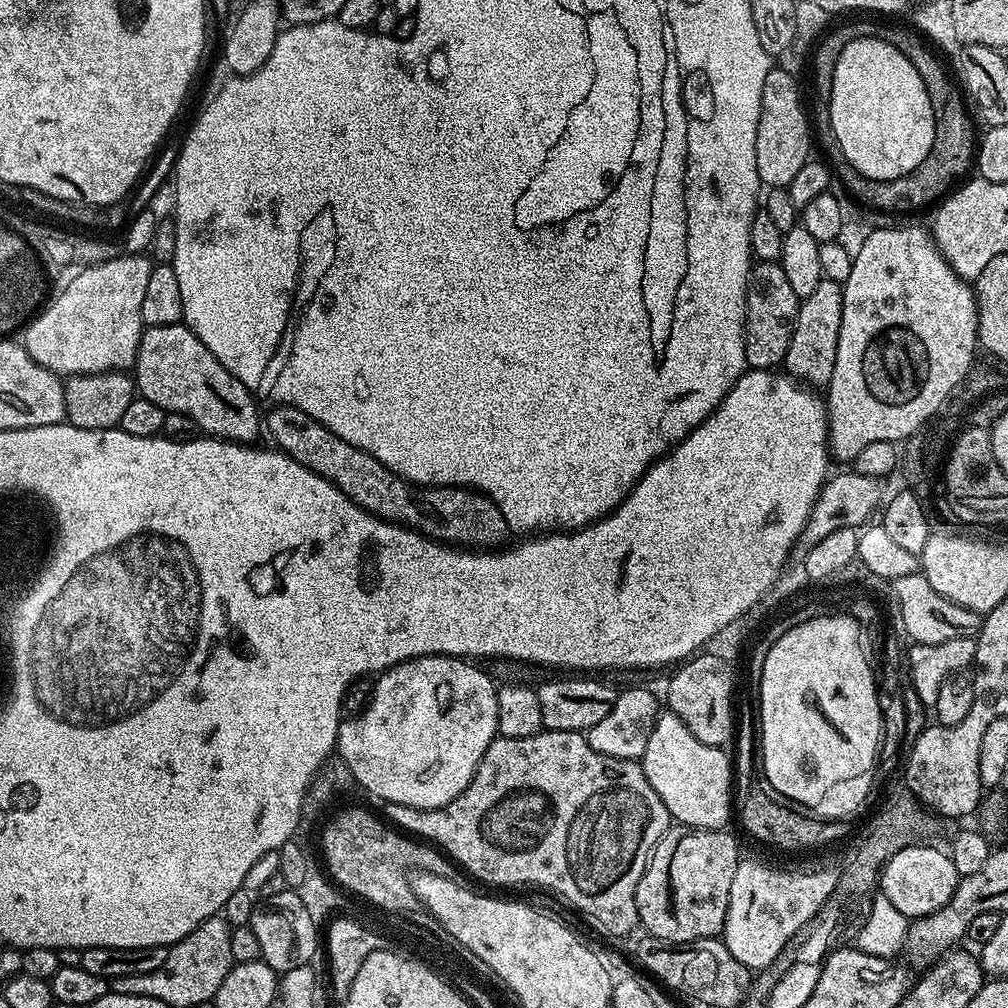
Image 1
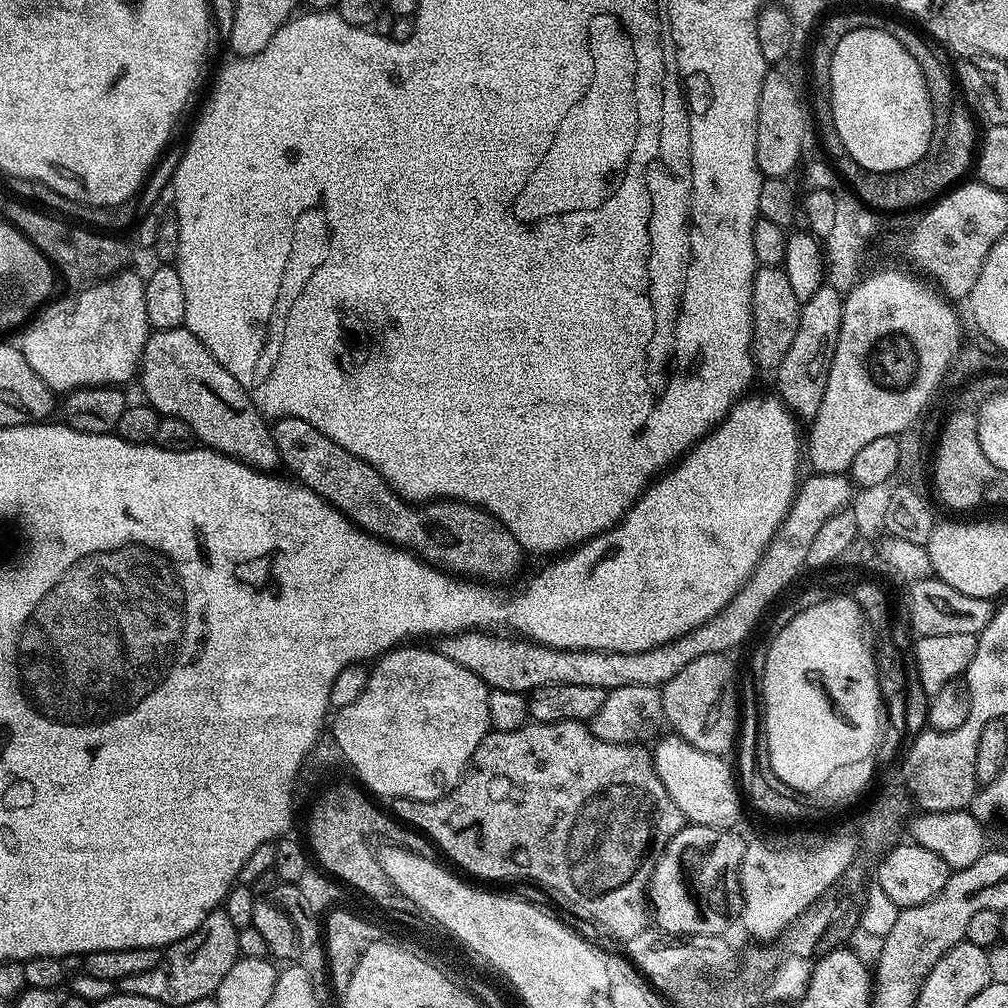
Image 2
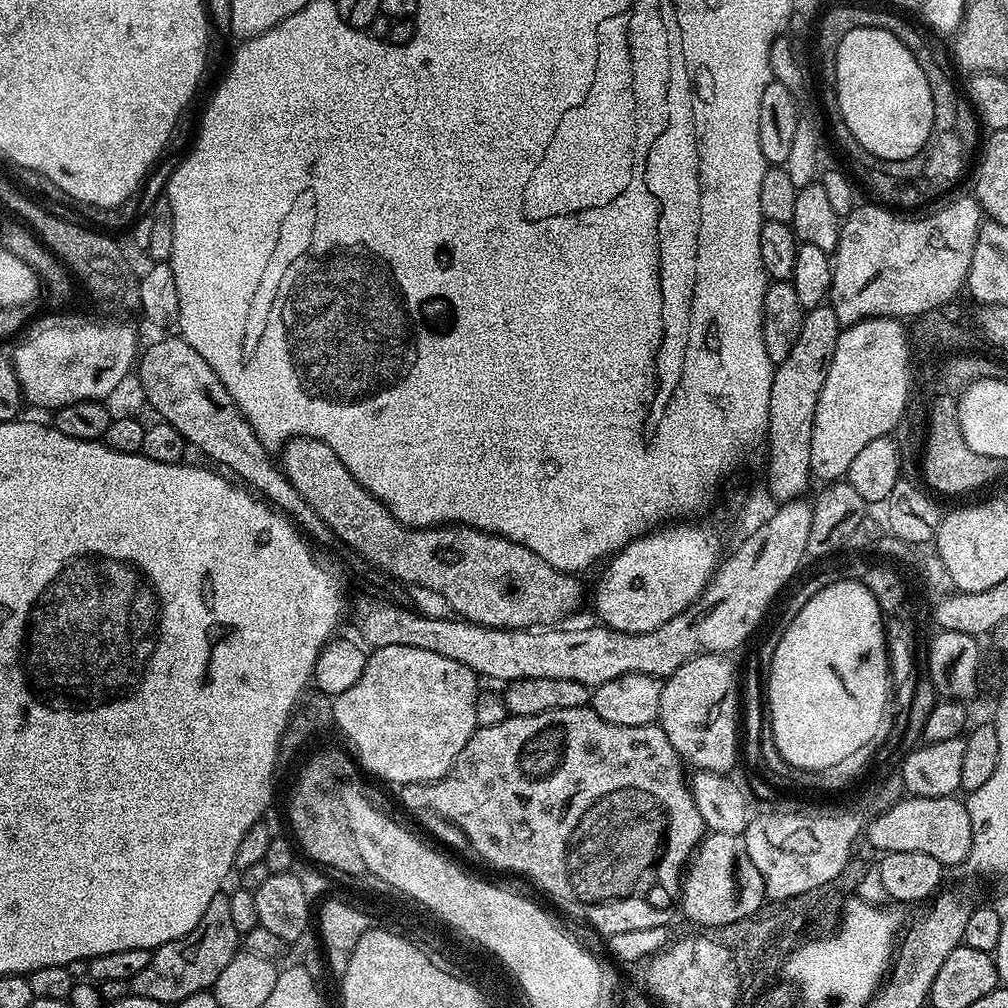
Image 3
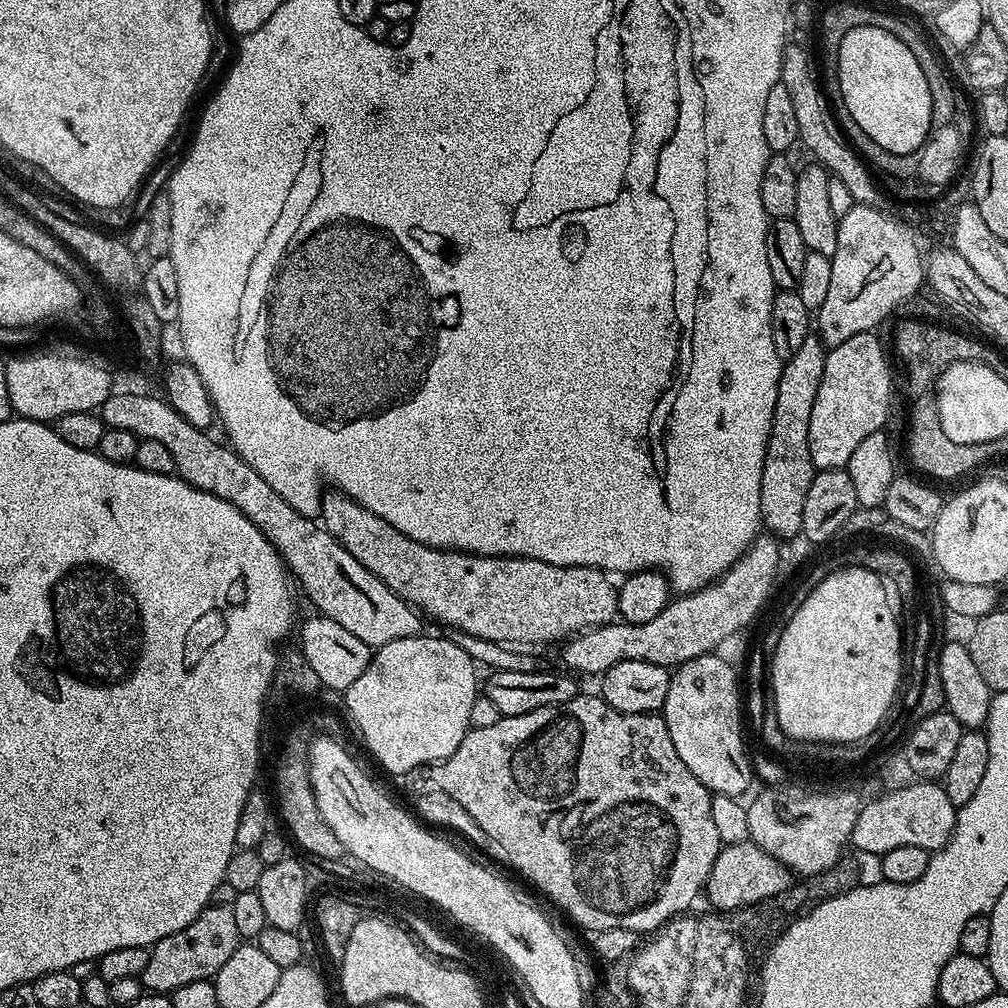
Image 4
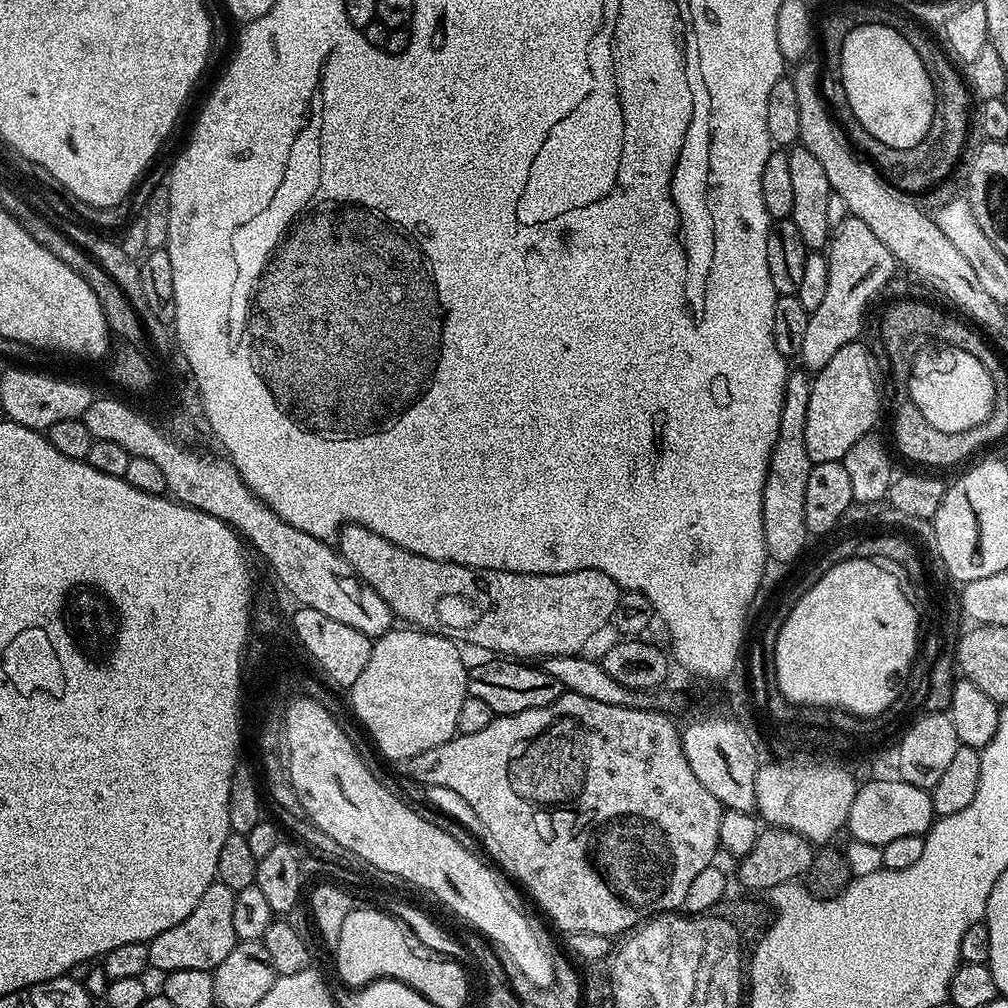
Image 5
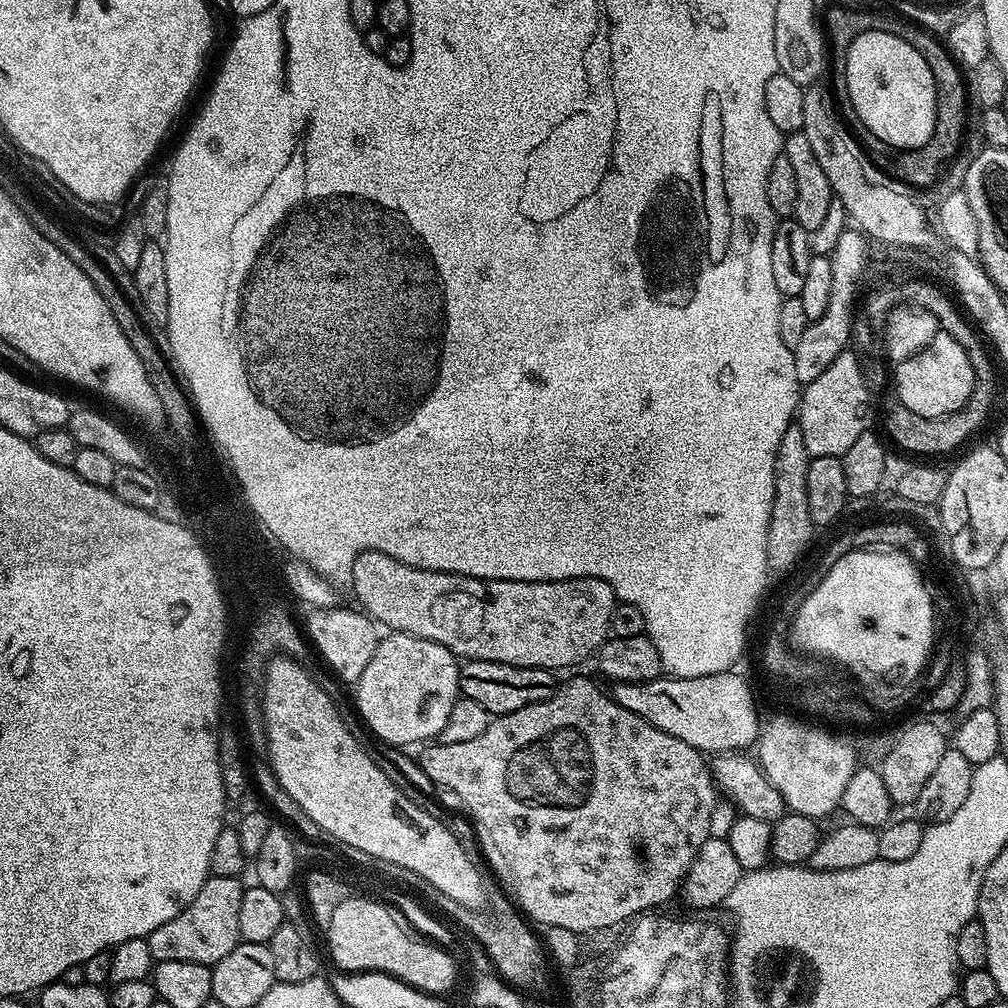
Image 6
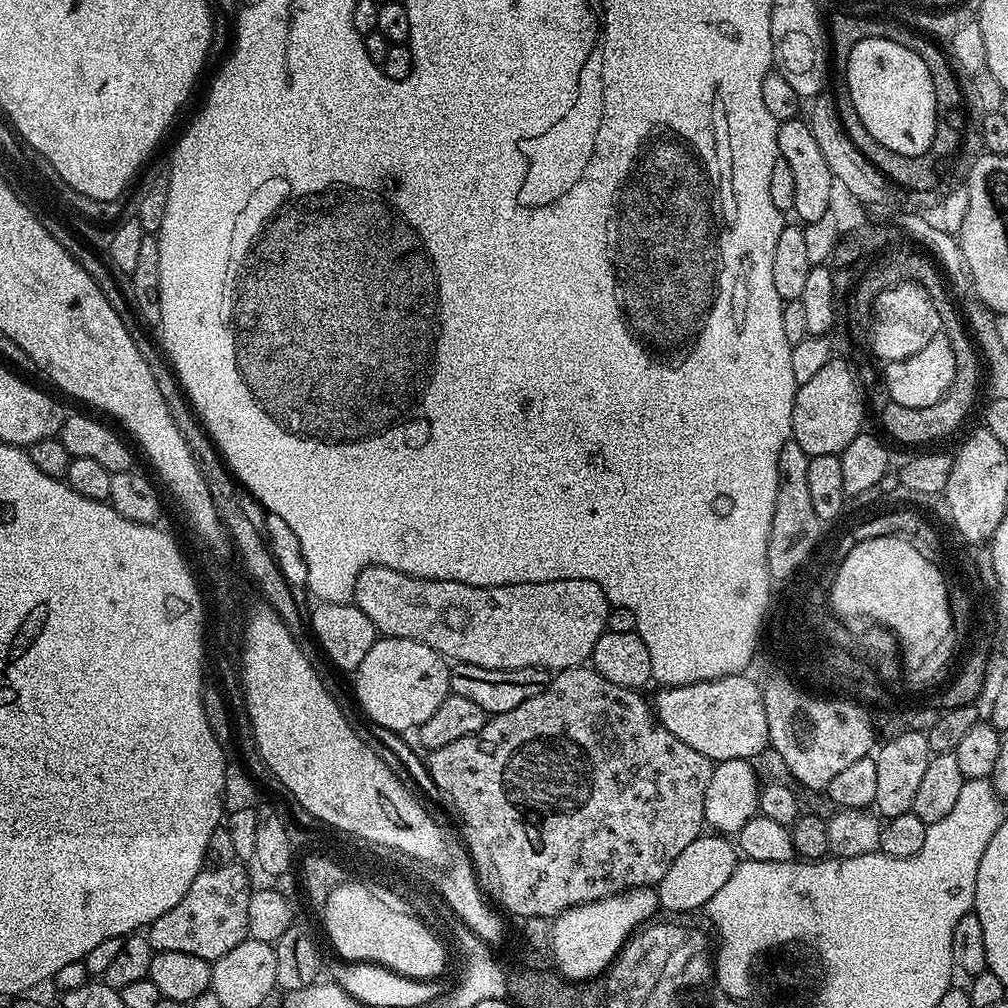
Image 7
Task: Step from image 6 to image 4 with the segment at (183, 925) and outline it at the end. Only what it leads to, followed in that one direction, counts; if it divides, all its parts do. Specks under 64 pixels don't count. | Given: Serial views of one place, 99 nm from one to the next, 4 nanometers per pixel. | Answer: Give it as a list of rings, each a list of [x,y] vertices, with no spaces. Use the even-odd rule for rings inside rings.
[[[213,902],[202,910],[202,914],[198,914],[198,918],[194,918],[194,922],[190,922],[190,926],[178,930],[178,934],[170,934],[157,944],[151,945],[148,953],[148,965],[140,975],[140,983],[149,993],[171,994],[178,990],[178,986],[186,986],[186,982],[212,980],[218,974],[218,970],[222,970],[222,966],[226,966],[226,958],[230,958],[230,954],[234,954],[234,950],[240,947],[241,943],[242,937],[238,934],[238,922],[234,922],[234,910],[231,903]]]

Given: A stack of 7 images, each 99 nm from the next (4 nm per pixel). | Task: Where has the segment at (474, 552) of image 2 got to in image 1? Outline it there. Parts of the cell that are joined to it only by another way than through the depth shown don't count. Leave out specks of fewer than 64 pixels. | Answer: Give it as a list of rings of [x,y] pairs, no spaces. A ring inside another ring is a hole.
[[[285,404],[271,410],[273,412],[266,416],[266,432],[272,435],[271,443],[302,466],[337,484],[356,504],[381,520],[405,525],[432,540],[452,546],[467,546],[472,550],[495,549],[510,536],[502,510],[494,506],[489,496],[482,496],[470,488],[424,486],[417,490],[401,476],[395,476],[386,465],[378,462],[378,458],[350,446],[350,442],[338,438],[314,418],[302,414],[302,410]]]

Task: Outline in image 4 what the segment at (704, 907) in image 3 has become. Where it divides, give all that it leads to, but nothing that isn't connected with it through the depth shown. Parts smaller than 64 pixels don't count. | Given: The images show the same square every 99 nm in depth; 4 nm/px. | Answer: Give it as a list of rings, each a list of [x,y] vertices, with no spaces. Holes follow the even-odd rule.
[[[747,839],[721,847],[708,875],[706,896],[708,892],[708,900],[712,903],[710,905],[713,909],[728,912],[736,908],[748,908],[760,904],[792,888],[793,884],[793,873],[781,860],[766,854],[764,848],[758,847],[751,839]]]

